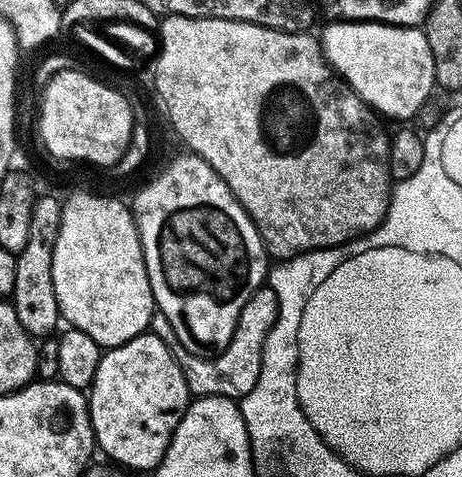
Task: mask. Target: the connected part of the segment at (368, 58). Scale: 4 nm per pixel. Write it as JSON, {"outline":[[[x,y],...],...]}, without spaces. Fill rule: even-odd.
{"outline":[[[331,21],[328,22],[328,27],[324,29],[321,34],[321,42],[323,44],[324,56],[333,68],[334,74],[342,78],[344,83],[350,85],[355,90],[359,98],[365,100],[371,106],[371,110],[378,113],[380,116],[391,119],[403,119],[399,121],[411,121],[415,114],[422,109],[427,103],[427,98],[431,95],[431,90],[436,90],[437,84],[435,82],[435,66],[433,65],[433,53],[429,49],[429,41],[427,34],[419,27],[394,27],[391,23],[361,23],[358,21]]]}

